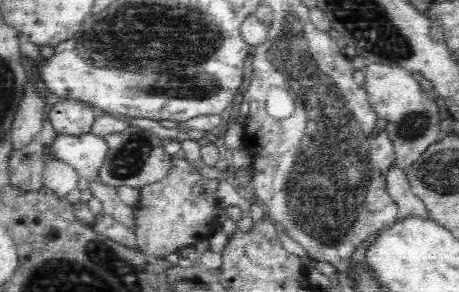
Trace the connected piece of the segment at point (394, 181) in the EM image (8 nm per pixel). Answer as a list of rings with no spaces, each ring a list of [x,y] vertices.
[[[395,162],[392,163],[385,179],[387,193],[402,210],[406,210],[404,216],[429,218],[426,204],[411,191],[409,180],[402,167],[398,167]]]

